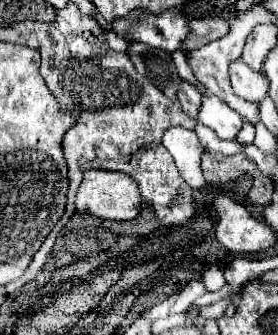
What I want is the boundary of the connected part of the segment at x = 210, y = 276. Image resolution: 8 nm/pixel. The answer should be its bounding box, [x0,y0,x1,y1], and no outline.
[202,265,226,291]

